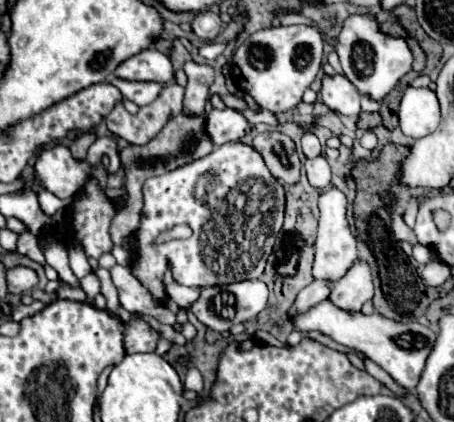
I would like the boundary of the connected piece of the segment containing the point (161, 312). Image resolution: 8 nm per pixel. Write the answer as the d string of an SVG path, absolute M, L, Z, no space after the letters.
M117 264L110 269L110 273L123 307L130 307L130 311L154 315L156 319L162 319L162 323L166 323L166 325L172 325L176 321L174 313L170 313L166 307L156 305L148 287L144 287L138 281L129 267Z

